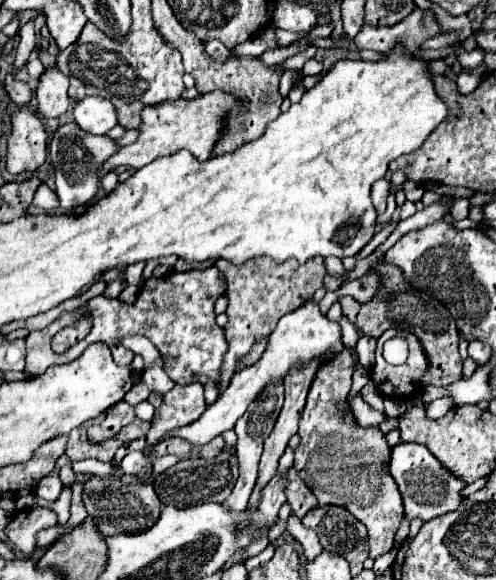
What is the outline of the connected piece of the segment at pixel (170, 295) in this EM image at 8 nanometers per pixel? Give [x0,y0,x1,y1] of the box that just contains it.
[24,266,228,384]

